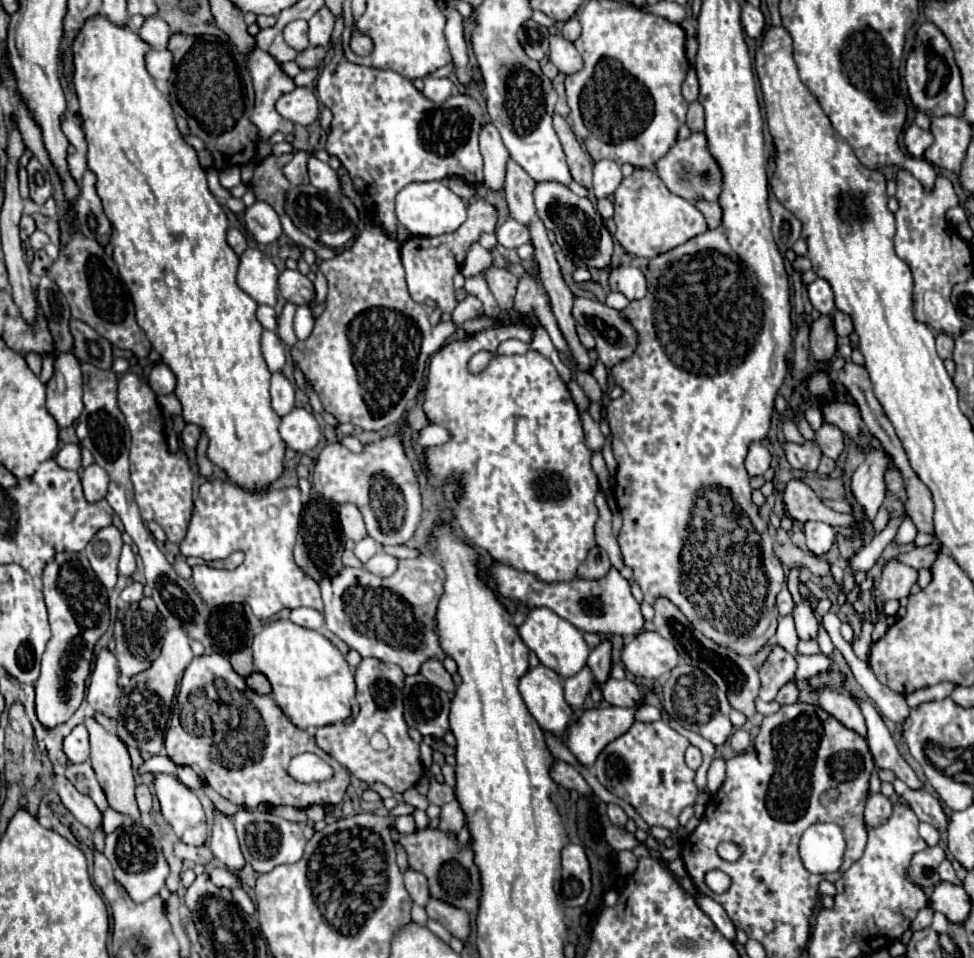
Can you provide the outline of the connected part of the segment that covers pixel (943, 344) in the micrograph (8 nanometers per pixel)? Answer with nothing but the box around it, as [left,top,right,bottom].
[936,334,954,360]

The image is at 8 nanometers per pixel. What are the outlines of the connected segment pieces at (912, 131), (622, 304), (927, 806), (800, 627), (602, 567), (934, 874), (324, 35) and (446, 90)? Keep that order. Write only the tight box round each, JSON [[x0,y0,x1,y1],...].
[[904,122,934,158],[605,292,628,311],[892,778,948,830],[792,598,818,640],[576,546,612,580],[908,846,944,888],[308,6,334,46],[424,76,454,102]]

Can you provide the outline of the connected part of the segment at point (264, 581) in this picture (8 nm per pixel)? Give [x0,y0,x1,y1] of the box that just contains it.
[180,478,322,622]

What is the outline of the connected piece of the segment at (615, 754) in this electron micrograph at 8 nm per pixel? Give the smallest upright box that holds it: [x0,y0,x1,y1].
[596,720,698,830]

